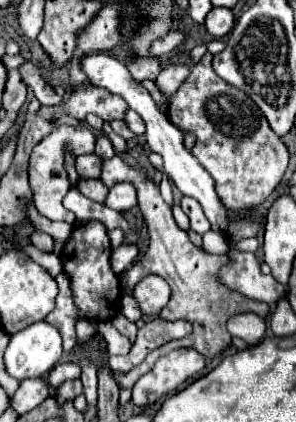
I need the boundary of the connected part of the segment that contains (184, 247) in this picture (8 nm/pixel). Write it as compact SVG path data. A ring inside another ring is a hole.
M114 155L112 159L104 161L102 163L102 177L106 187L112 187L116 183L122 183L122 181L128 181L136 187L138 191L138 207L144 215L144 221L148 225L148 235L150 235L150 245L148 245L148 251L144 253L144 257L140 261L136 261L128 271L124 271L124 281L126 281L126 289L128 293L132 293L134 285L136 285L136 279L142 279L144 275L148 273L156 273L160 275L162 279L166 279L166 283L170 285L172 289L172 295L170 295L170 301L168 305L162 309L162 317L168 319L168 321L174 321L174 319L186 319L192 323L194 331L184 337L184 339L178 339L178 341L168 341L166 345L154 349L136 369L132 369L130 373L126 375L118 375L114 373L114 379L118 381L120 387L128 387L132 389L134 383L138 381L140 375L148 373L148 369L156 363L158 357L170 353L172 349L178 349L178 347L192 347L192 349L198 349L198 353L202 353L204 357L214 357L218 353L222 353L228 345L230 345L230 333L226 331L226 321L236 315L236 313L244 313L244 311L252 311L256 315L260 315L262 319L266 319L270 315L270 307L266 303L258 303L258 301L252 301L248 297L242 297L240 293L234 293L232 289L226 289L226 285L222 285L218 281L218 277L212 273L208 275L208 271L220 271L222 265L228 265L230 259L226 255L212 255L212 253L204 253L204 249L196 247L186 231L182 231L174 217L172 217L172 209L162 201L160 197L160 189L158 185L148 179L146 175L142 175L138 169L130 167L120 155Z

